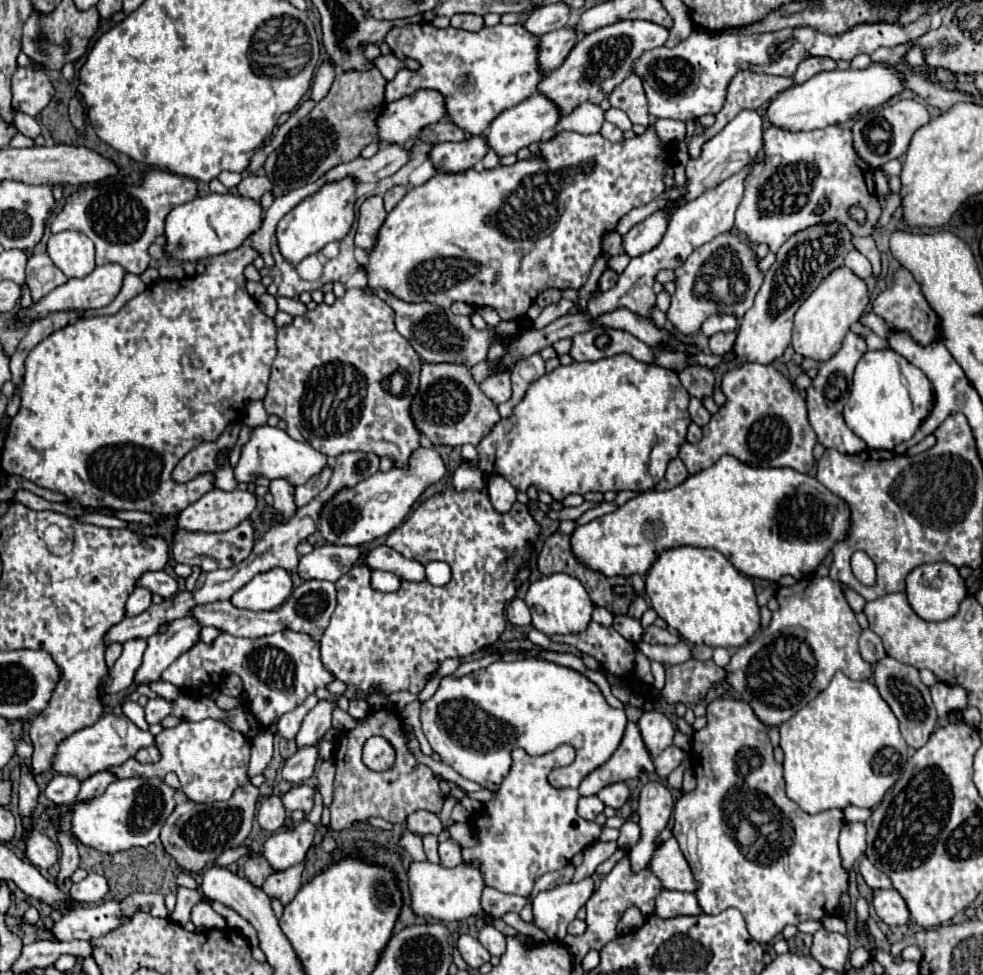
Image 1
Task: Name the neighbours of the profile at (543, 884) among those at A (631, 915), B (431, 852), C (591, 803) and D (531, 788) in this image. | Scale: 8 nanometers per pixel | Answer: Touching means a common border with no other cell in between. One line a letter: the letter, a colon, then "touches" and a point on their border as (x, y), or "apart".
A: apart
B: apart
C: apart
D: touches (545, 873)

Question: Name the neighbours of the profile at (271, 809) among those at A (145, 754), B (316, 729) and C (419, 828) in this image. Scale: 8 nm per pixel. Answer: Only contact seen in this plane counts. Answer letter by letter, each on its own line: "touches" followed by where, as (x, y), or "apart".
A: apart
B: apart
C: apart

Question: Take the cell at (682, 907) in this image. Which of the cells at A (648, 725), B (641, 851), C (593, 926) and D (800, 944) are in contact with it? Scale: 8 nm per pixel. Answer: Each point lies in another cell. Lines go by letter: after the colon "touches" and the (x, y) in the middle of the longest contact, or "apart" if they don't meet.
A: apart
B: apart
C: touches (655, 900)
D: apart

